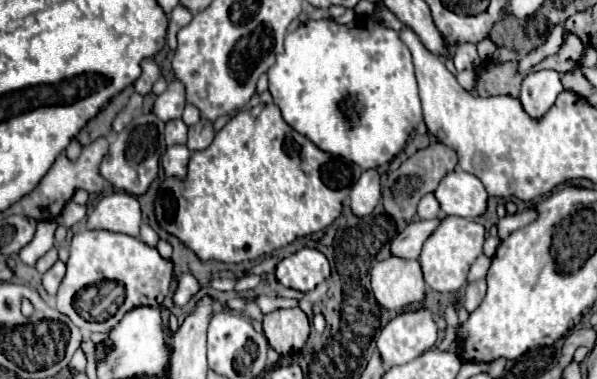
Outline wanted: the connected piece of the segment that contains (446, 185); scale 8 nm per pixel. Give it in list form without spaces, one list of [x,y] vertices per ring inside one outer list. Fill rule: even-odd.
[[[460,168],[446,174],[434,192],[442,214],[454,214],[462,218],[478,218],[486,212],[488,192],[482,182]]]

